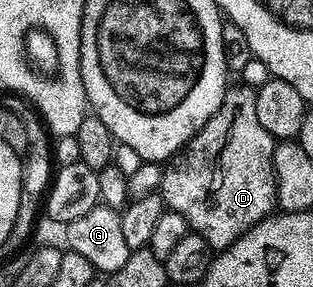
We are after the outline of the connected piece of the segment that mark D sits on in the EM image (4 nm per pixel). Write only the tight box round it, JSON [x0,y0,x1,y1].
[158,86,277,253]

